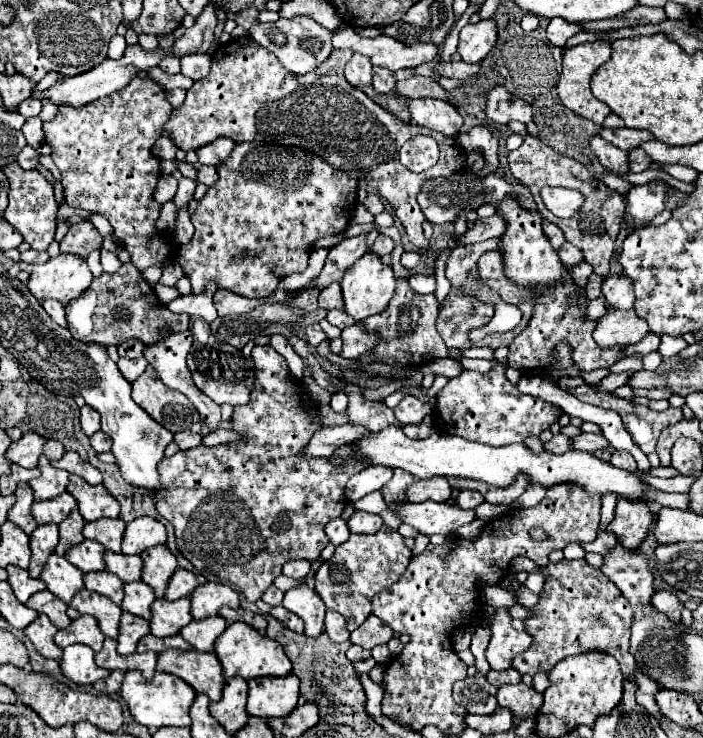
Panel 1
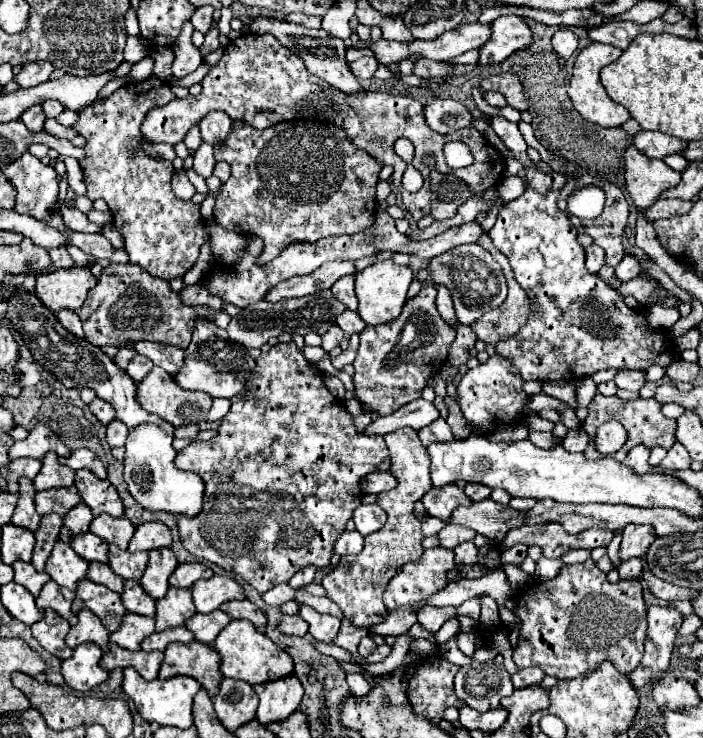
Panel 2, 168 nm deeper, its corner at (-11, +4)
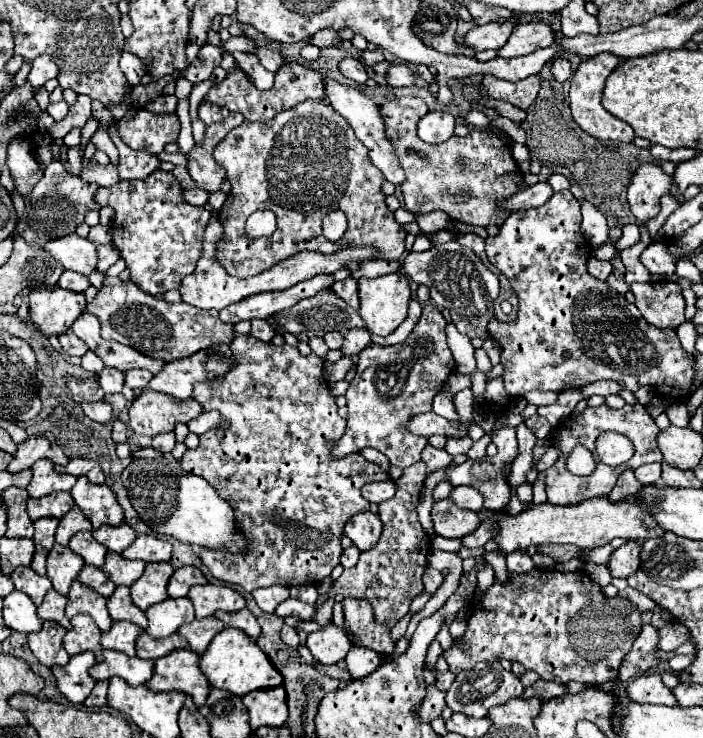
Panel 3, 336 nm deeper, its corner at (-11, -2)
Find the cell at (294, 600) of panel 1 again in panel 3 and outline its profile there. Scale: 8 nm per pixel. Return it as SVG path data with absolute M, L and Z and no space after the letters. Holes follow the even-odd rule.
M328 624L328 626L308 634L306 646L310 648L310 652L314 654L314 658L318 662L322 662L322 664L336 664L348 654L352 644L350 644L346 632L340 626Z

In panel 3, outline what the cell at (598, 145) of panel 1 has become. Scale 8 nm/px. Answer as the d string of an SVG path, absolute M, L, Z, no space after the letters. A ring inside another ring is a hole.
M644 164L632 176L628 186L628 204L636 220L646 222L660 212L660 196L670 192L672 176L662 172L656 164Z

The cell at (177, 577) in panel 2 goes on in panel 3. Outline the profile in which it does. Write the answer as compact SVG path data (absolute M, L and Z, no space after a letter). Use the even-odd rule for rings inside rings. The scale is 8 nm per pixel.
M182 566L174 570L170 582L168 582L168 596L172 598L182 598L188 594L188 590L196 584L206 584L208 580L196 566Z

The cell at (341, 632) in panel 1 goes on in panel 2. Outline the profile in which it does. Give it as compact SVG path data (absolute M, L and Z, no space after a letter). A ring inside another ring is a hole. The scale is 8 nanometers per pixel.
M296 592L294 600L298 604L306 604L306 606L314 608L320 614L332 614L336 618L344 618L342 612L340 612L340 608L330 598L318 598L318 596L312 596L312 594L306 594L306 592Z

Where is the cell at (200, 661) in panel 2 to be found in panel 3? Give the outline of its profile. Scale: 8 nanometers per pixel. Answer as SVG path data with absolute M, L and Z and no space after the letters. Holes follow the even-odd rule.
M174 650L156 660L154 676L146 686L156 692L186 692L194 698L196 706L204 706L210 692L210 682L200 670L200 654L194 650Z

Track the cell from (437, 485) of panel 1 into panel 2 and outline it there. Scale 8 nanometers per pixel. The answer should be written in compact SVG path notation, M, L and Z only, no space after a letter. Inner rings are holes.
M448 484L444 488L432 488L424 498L422 498L422 504L426 508L426 512L430 516L436 516L444 522L450 520L452 512L458 508L458 506L466 506L470 500L464 496L462 488L458 488L456 484Z

